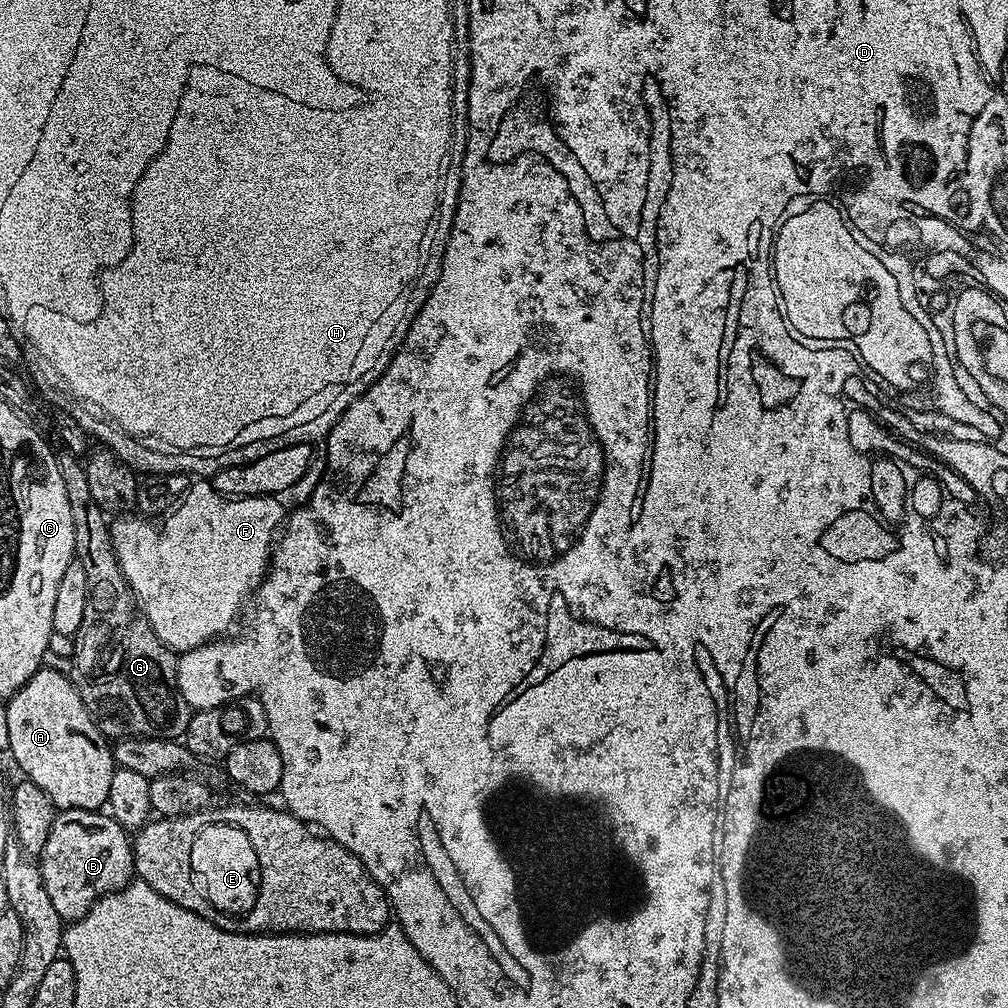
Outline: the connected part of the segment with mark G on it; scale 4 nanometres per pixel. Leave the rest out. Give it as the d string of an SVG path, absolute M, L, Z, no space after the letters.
M61 451L58 467L62 483L66 486L66 499L70 501L70 515L74 518L75 559L82 562L86 570L86 614L82 614L82 626L78 626L72 644L72 672L70 679L78 690L92 721L108 738L145 736L146 738L166 738L180 740L193 714L186 698L178 690L176 681L177 653L165 646L154 634L148 617L140 611L138 601L132 594L132 587L120 569L116 551L112 549L112 529L109 517L100 509L98 502L90 495L90 482L81 457L69 451Z

